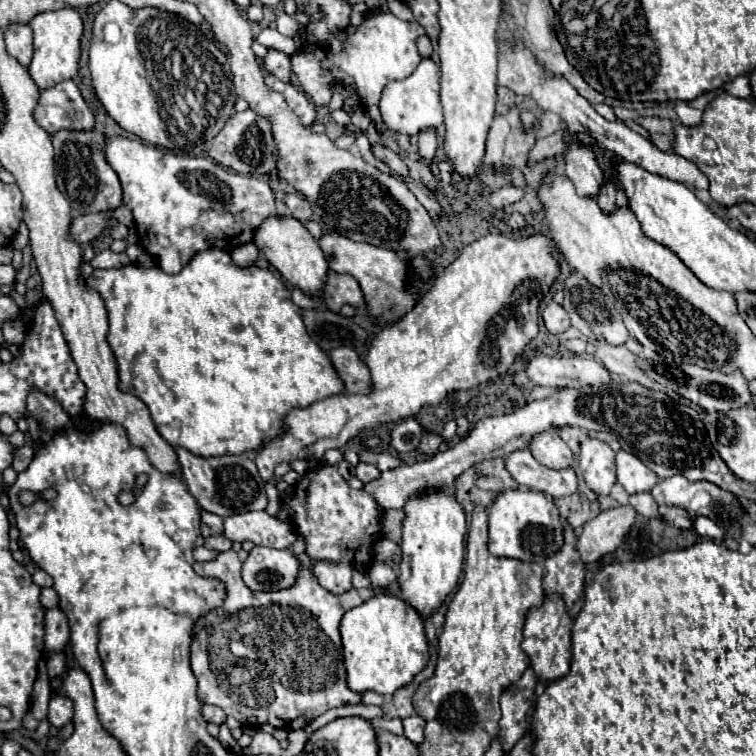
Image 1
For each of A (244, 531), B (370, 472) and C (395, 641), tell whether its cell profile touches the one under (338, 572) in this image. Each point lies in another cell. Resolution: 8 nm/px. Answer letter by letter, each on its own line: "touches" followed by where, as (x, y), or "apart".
A: apart
B: apart
C: apart

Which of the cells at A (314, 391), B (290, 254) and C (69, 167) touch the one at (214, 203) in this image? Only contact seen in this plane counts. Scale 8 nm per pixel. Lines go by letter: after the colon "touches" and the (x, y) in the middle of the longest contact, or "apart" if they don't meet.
A: touches (190, 259)
B: touches (263, 220)
C: touches (113, 171)

